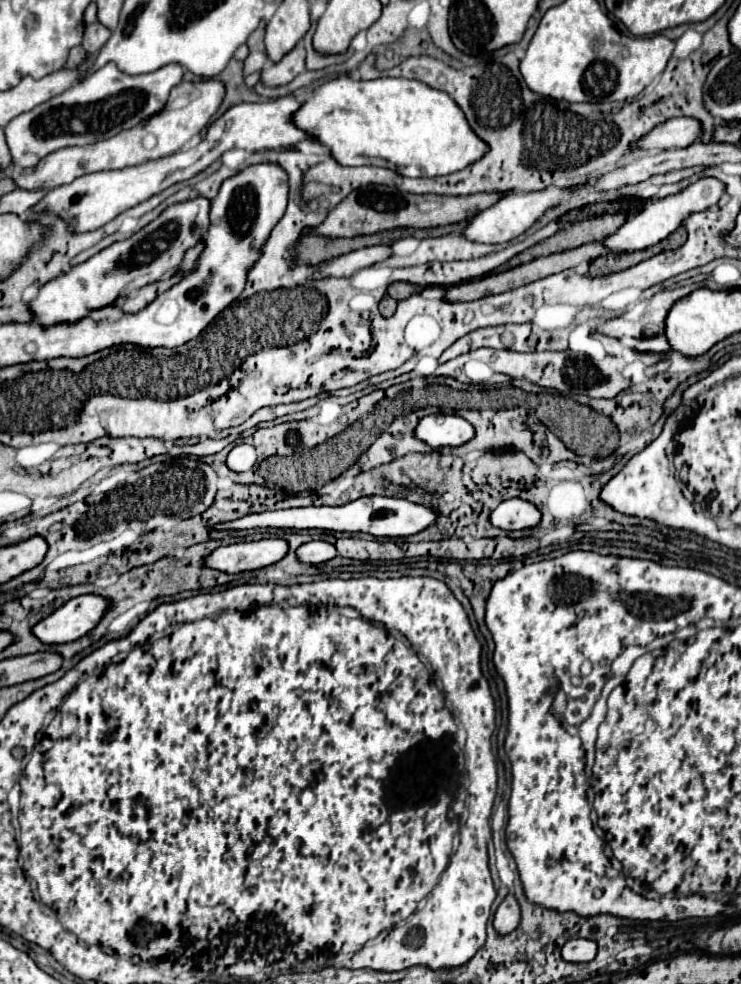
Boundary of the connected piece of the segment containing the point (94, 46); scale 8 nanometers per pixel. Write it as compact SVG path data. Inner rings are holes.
M99 22L87 24L81 46L87 50L87 54L97 54L105 46L105 42L109 40L109 34L111 34L111 30L107 30L105 26L101 26Z

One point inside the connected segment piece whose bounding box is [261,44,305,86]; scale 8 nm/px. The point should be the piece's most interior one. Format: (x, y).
(293, 63)

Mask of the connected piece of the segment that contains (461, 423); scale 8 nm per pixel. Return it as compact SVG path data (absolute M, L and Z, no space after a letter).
M433 414L433 416L425 416L419 422L415 436L419 440L427 442L431 448L461 446L475 438L475 428L457 414L453 414L453 416Z

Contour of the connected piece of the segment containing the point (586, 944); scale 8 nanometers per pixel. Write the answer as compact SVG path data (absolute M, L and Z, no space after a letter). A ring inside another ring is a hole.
M573 938L563 946L563 960L567 962L591 962L597 954L597 944L587 938Z

